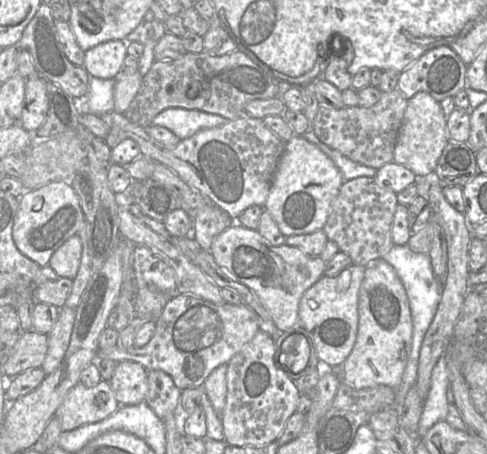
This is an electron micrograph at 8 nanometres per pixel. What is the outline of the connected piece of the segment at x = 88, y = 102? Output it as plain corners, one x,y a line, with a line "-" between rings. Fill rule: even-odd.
89,77
88,92
79,98
84,103
85,111
101,116
115,112
114,90
115,79
101,79

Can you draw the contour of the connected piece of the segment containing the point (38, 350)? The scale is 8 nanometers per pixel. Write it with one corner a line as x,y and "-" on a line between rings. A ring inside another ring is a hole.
34,330
21,331
7,362
1,367
7,378
33,368
41,367
48,349
47,334

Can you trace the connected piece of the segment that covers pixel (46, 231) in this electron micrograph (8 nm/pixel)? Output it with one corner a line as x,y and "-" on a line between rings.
54,181
26,190
19,197
19,207
12,228
17,249
41,267
48,265
52,254
85,225
79,198
68,181

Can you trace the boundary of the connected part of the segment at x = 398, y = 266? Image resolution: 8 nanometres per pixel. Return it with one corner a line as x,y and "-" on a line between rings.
407,244
405,245
392,245
390,250
382,256
398,274
408,297
410,312
412,317
413,333
411,352
402,376
402,381
396,389
396,396
394,400
394,409
396,406
402,406
406,395
410,388
415,385
418,363
420,357
420,349
424,340
424,336
432,323
436,314
438,304
442,297
442,283
436,278
429,254
417,253
412,251

